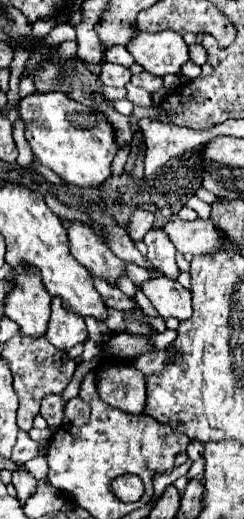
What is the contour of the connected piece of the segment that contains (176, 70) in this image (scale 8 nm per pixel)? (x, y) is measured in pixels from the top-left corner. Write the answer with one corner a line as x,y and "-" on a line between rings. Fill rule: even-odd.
172,30
158,34
140,32
130,40
126,48
134,56
134,60
154,76
180,74
182,64
190,60
184,38

